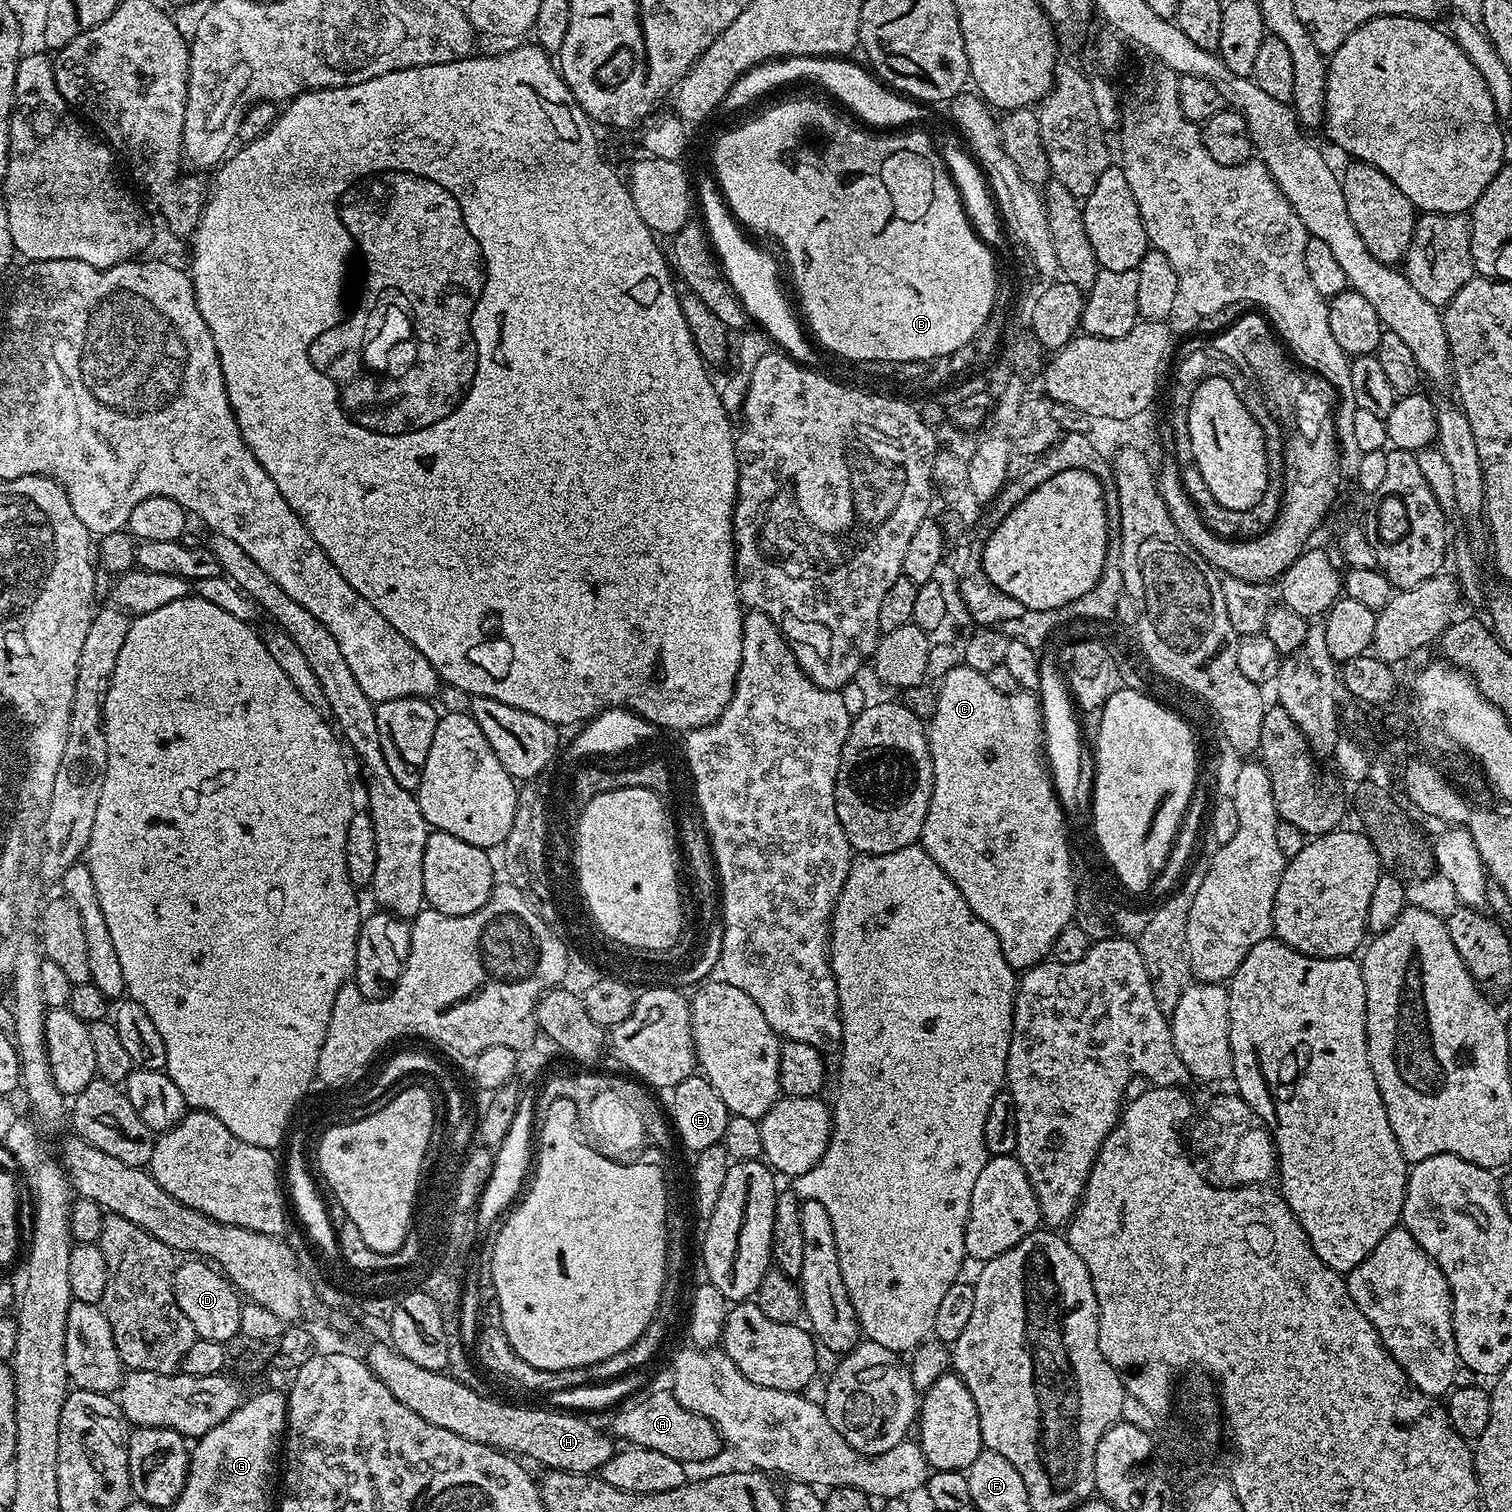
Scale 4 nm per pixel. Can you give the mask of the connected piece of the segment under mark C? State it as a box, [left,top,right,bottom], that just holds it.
[919,662,1072,970]

